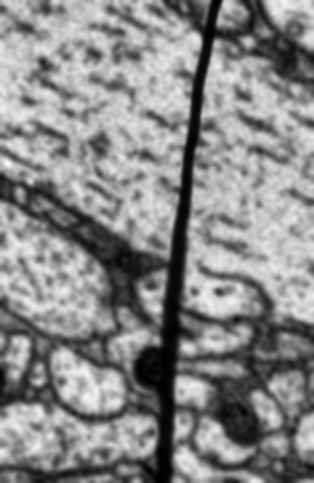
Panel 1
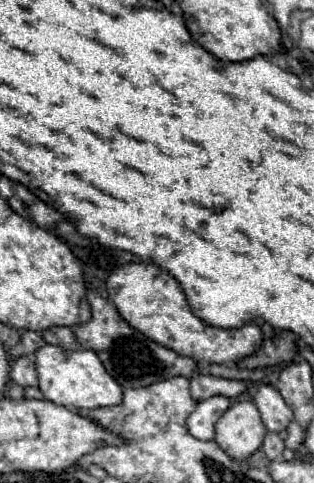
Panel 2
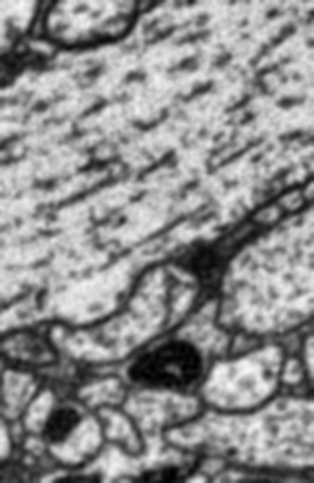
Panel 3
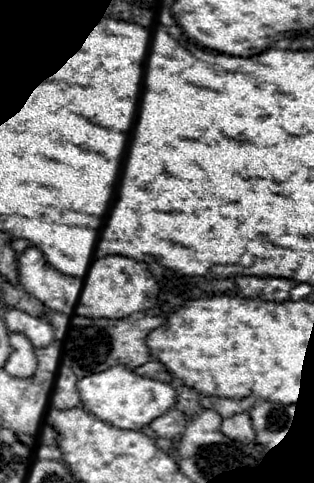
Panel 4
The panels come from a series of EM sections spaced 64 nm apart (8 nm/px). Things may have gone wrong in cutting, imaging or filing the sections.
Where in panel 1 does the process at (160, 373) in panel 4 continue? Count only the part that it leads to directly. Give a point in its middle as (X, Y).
(94, 349)

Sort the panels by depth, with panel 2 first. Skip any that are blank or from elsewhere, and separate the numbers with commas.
2, 4, 3, 1

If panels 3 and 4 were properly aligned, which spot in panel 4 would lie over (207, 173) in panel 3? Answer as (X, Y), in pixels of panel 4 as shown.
(229, 216)

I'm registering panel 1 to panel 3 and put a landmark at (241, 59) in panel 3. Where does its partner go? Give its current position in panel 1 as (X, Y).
(90, 62)

